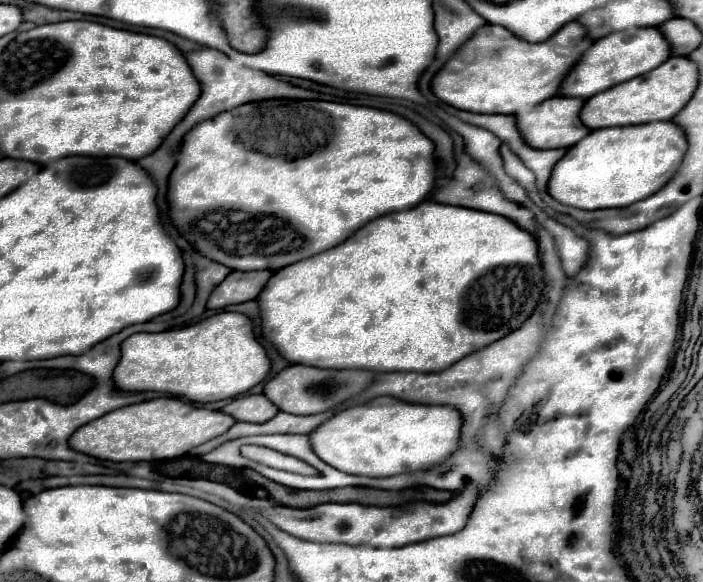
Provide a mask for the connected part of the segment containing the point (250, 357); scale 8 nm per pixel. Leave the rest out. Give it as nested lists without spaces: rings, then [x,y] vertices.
[[[218,313],[188,327],[162,333],[136,333],[122,343],[122,359],[114,369],[114,383],[122,391],[158,391],[174,397],[186,397],[194,403],[212,403],[244,395],[262,383],[272,369],[262,343],[254,337],[254,323],[244,313]]]

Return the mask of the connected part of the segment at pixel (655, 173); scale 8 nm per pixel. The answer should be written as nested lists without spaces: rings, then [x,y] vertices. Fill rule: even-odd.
[[[672,121],[596,129],[556,163],[548,193],[556,201],[578,209],[628,207],[660,191],[674,177],[682,165],[686,147],[684,131]]]

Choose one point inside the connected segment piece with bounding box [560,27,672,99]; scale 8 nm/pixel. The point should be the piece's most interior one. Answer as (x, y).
(622, 56)

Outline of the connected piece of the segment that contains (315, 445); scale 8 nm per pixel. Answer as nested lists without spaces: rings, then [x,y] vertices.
[[[376,397],[364,405],[356,405],[336,413],[332,419],[310,433],[310,443],[314,453],[338,471],[364,477],[394,477],[432,469],[434,465],[452,457],[460,443],[462,423],[464,421],[460,413],[450,405],[416,405],[398,401],[396,397]]]

